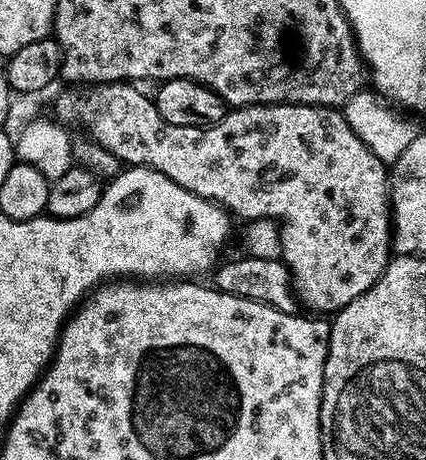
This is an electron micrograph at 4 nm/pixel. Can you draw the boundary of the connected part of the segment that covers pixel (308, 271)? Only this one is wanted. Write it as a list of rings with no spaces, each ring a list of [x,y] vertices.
[[[130,82],[125,83],[100,83],[87,85],[82,89],[67,89],[55,99],[54,118],[64,125],[76,123],[88,131],[90,142],[98,147],[105,148],[109,154],[115,156],[120,164],[132,167],[152,167],[154,171],[165,173],[169,181],[181,185],[192,191],[197,197],[210,199],[212,203],[218,203],[232,216],[240,215],[247,221],[274,221],[277,224],[278,250],[285,266],[291,270],[291,285],[295,289],[295,298],[300,304],[308,307],[311,313],[334,313],[340,311],[349,301],[353,301],[361,293],[365,293],[381,277],[381,273],[387,268],[393,255],[393,228],[391,225],[391,180],[389,178],[388,164],[378,159],[377,154],[357,137],[349,127],[349,122],[342,110],[334,107],[314,107],[313,105],[301,105],[300,103],[262,103],[252,107],[236,107],[228,110],[227,116],[221,122],[211,127],[190,127],[189,125],[169,125],[161,113],[157,113],[154,102],[147,99],[138,91],[138,86]]]

